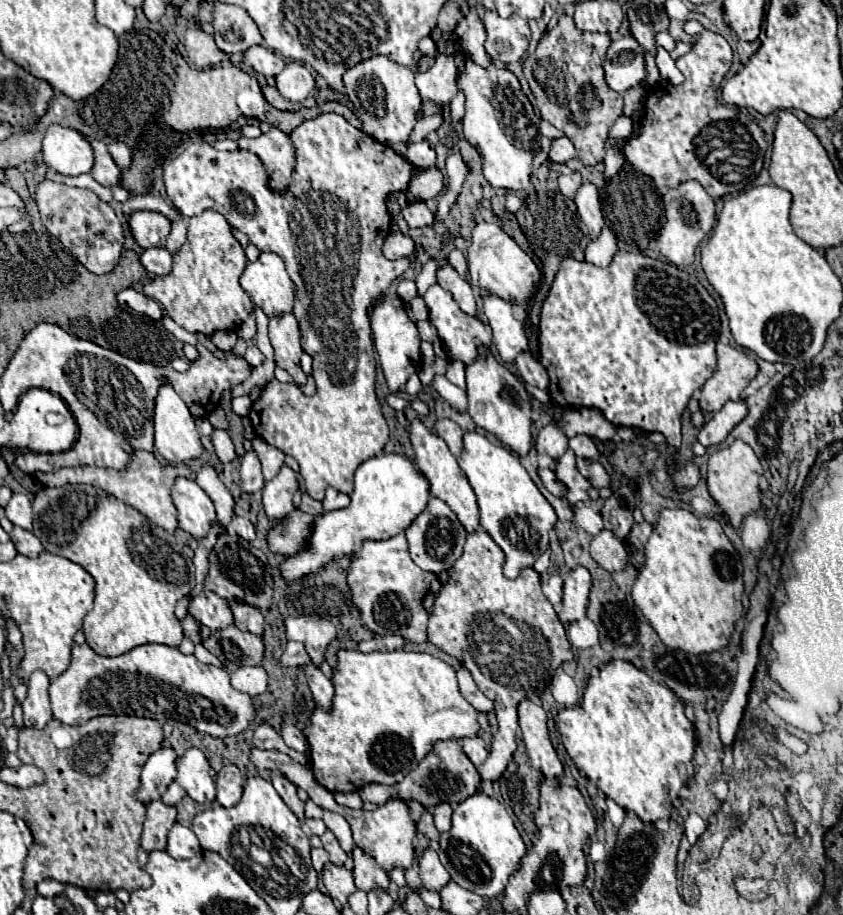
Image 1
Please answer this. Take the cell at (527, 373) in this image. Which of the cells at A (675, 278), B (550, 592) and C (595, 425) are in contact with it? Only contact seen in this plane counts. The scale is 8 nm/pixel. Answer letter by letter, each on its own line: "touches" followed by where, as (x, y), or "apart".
A: touches (546, 372)
B: apart
C: apart

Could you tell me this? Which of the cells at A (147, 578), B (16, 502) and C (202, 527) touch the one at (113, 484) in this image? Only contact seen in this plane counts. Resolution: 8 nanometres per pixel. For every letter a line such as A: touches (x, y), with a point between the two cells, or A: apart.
A: touches (116, 498)
B: apart
C: touches (172, 497)

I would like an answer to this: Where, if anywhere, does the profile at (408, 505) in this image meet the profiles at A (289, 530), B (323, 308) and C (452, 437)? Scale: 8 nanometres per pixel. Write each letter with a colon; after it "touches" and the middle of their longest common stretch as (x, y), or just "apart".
A: touches (306, 540)
B: touches (358, 466)
C: apart

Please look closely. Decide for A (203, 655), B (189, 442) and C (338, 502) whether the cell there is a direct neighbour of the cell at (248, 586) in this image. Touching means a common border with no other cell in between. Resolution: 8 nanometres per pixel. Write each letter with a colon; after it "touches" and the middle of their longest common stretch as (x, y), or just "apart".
A: apart
B: apart
C: apart

